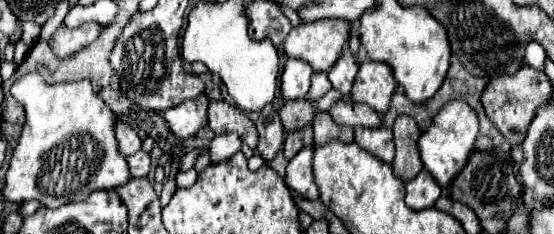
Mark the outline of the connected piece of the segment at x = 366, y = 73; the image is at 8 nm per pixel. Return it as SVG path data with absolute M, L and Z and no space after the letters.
M366 61L360 65L350 97L356 103L370 105L374 111L378 111L378 115L384 115L390 109L390 99L394 89L396 89L396 79L390 67L384 63Z

